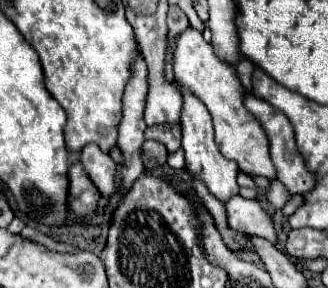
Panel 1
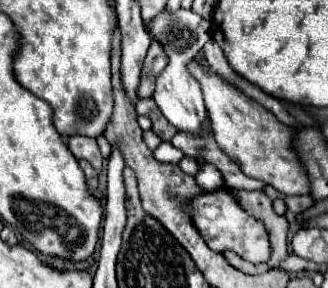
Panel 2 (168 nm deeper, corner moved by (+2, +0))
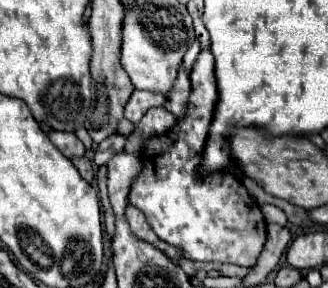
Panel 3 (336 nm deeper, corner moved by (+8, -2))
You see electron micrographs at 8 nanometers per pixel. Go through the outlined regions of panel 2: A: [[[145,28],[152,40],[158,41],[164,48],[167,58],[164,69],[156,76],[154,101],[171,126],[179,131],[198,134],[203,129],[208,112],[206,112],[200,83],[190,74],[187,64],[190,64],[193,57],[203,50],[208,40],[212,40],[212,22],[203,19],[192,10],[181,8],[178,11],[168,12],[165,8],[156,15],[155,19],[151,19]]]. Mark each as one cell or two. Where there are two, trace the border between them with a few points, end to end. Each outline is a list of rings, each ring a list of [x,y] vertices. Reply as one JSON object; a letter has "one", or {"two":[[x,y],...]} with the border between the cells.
{"A":"one"}

